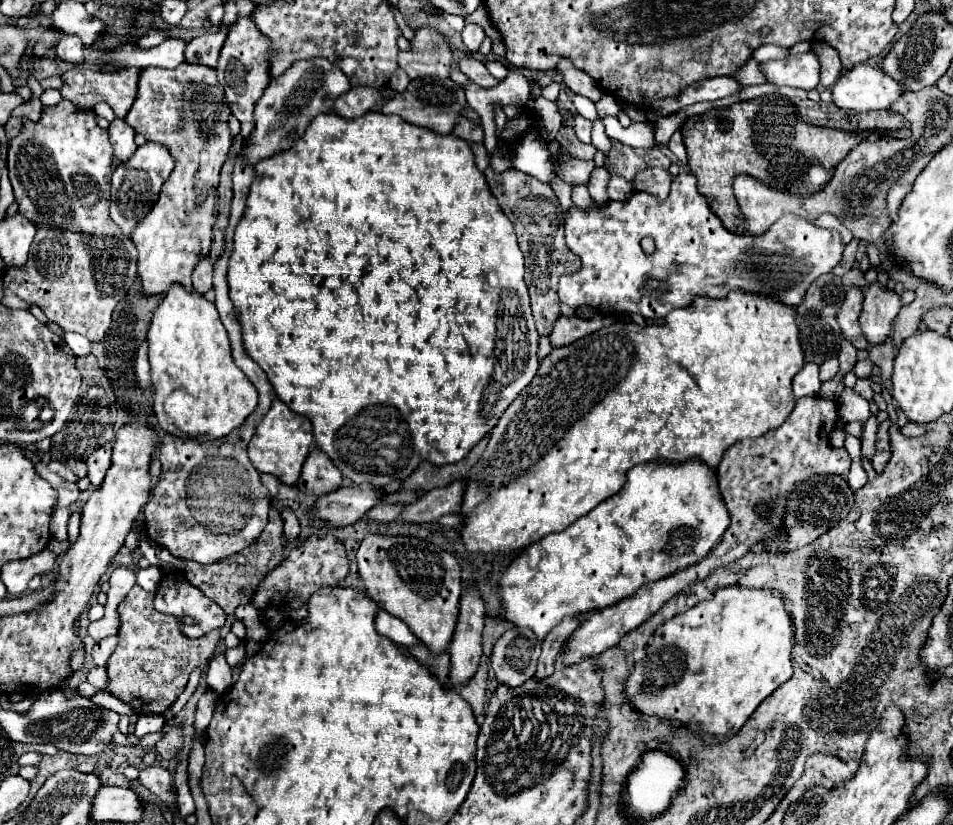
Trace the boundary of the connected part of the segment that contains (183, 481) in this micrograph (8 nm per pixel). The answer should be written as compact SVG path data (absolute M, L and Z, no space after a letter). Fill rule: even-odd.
M237 156L235 172L233 172L233 192L235 194L233 194L229 228L225 232L227 250L215 264L213 290L217 294L215 306L217 306L221 322L229 334L229 342L233 348L233 360L245 372L245 376L253 382L253 386L257 388L259 404L257 404L255 412L247 418L247 422L243 426L235 428L223 440L197 442L197 440L171 436L171 434L163 436L161 444L155 450L163 470L161 470L157 484L151 490L149 502L143 508L149 540L161 548L167 548L177 558L193 560L199 564L213 564L213 562L225 560L227 556L237 554L243 548L251 546L259 538L259 534L263 532L263 528L267 524L267 512L271 506L269 492L261 484L259 472L255 470L255 466L251 464L251 460L247 456L247 444L255 432L255 426L271 408L271 402L275 398L275 390L269 384L265 372L259 368L259 364L255 364L243 350L241 324L235 318L233 304L229 300L229 286L227 286L227 260L229 260L231 248L233 248L233 230L241 220L253 178L255 178L255 168L251 164L247 164L243 160L243 156Z

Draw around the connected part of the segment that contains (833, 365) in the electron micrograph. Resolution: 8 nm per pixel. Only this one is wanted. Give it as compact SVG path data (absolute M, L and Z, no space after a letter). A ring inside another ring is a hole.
M837 358L825 360L825 362L819 366L819 378L821 378L821 382L833 378L833 376L837 374L837 370L839 370L839 362L837 362Z

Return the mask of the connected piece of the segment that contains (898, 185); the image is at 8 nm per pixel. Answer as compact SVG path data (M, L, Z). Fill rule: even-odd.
M931 154L931 156L921 156L919 160L915 160L915 164L911 164L911 168L909 168L909 170L907 170L907 172L891 186L891 190L889 190L889 194L887 194L887 210L889 210L889 218L895 220L899 208L901 208L903 198L905 198L907 192L913 188L915 178L921 174L921 170L927 166L927 162L929 162L931 158L933 158L933 154Z

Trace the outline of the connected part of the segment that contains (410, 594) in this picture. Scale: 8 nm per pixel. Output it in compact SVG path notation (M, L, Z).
M365 534L357 550L357 566L365 594L381 610L403 620L429 652L443 654L447 650L461 598L461 570L453 554L413 536Z

